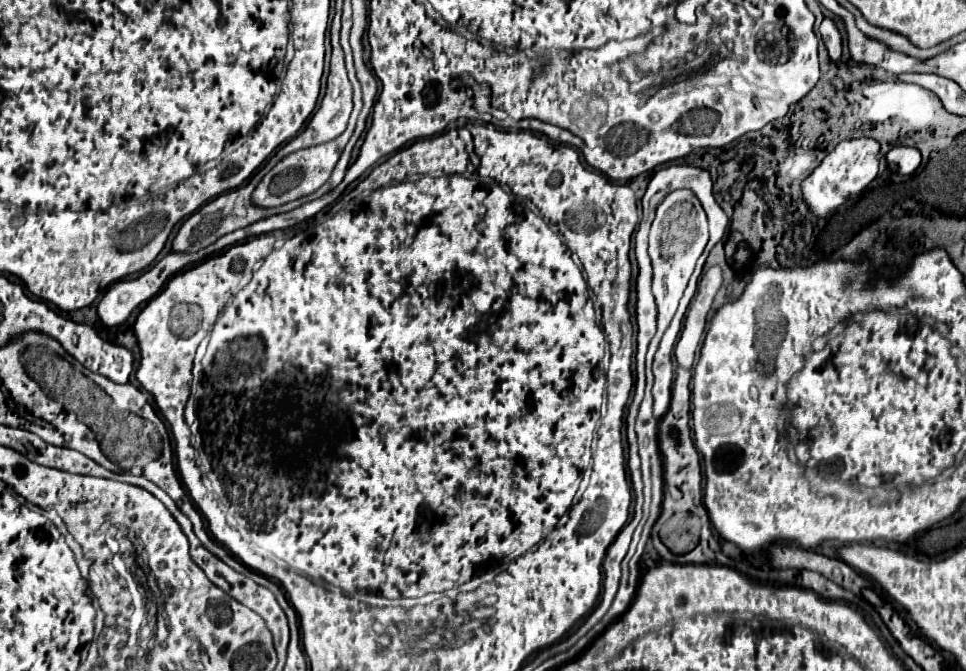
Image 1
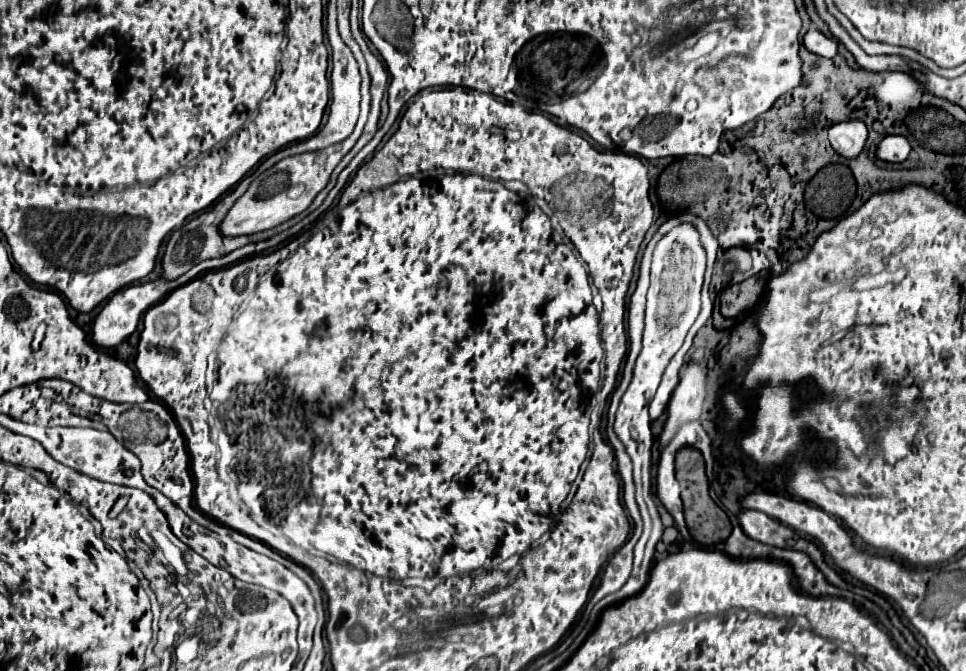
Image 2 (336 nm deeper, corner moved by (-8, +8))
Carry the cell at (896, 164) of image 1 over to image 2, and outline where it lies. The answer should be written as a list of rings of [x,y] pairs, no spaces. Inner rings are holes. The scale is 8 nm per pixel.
[[[887,135],[879,145],[877,145],[877,157],[889,163],[901,163],[907,159],[911,147],[909,141],[901,135]]]

